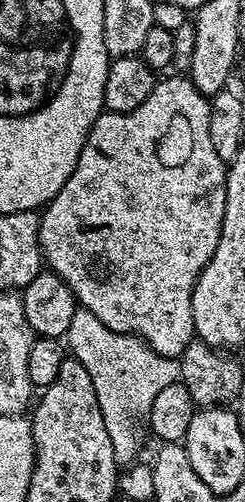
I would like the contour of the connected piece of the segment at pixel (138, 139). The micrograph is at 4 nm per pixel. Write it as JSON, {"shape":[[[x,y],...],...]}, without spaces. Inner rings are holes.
{"shape":[[[161,77],[159,81],[157,81],[155,88],[150,92],[150,96],[146,96],[144,103],[138,104],[138,108],[134,108],[134,112],[126,112],[125,114],[105,112],[98,116],[98,120],[90,128],[88,139],[82,148],[82,156],[78,156],[78,164],[74,168],[70,180],[66,180],[66,184],[62,184],[60,191],[52,197],[52,201],[49,202],[47,206],[43,207],[42,213],[40,214],[40,253],[43,261],[46,263],[47,269],[51,271],[51,273],[57,274],[57,276],[72,289],[72,295],[76,297],[77,303],[79,303],[83,309],[94,312],[94,316],[98,320],[102,320],[102,324],[106,324],[106,328],[110,328],[119,334],[135,334],[137,338],[143,338],[144,343],[154,352],[158,352],[167,358],[179,359],[187,346],[196,338],[194,316],[192,315],[192,293],[196,287],[198,276],[206,268],[210,256],[214,256],[214,248],[218,248],[218,236],[222,236],[222,216],[226,212],[226,176],[228,175],[228,171],[226,169],[226,163],[218,156],[218,152],[214,152],[214,144],[210,140],[210,108],[212,107],[212,103],[209,95],[198,92],[198,88],[192,82],[191,77],[176,77],[180,78]]]}

